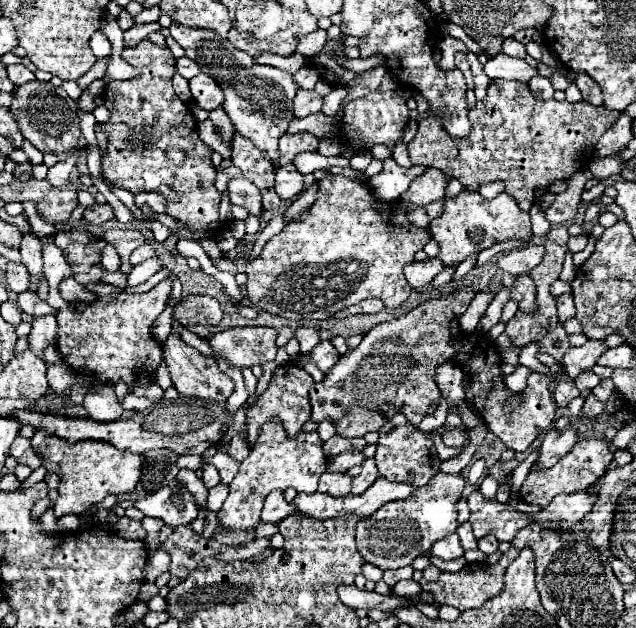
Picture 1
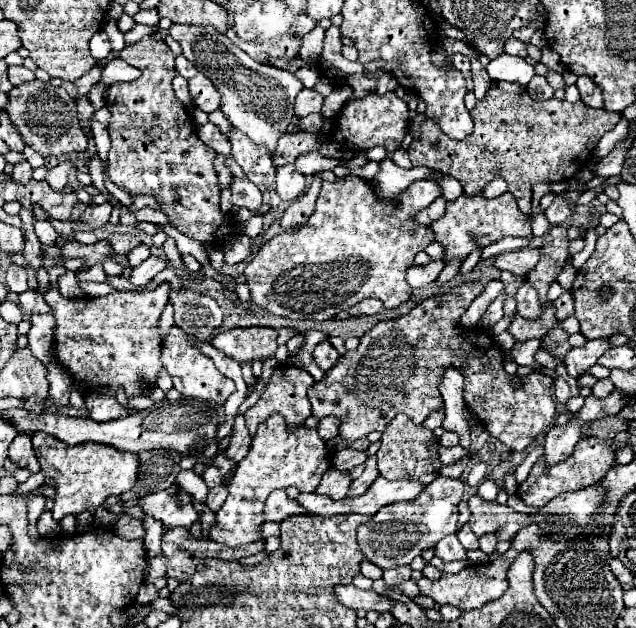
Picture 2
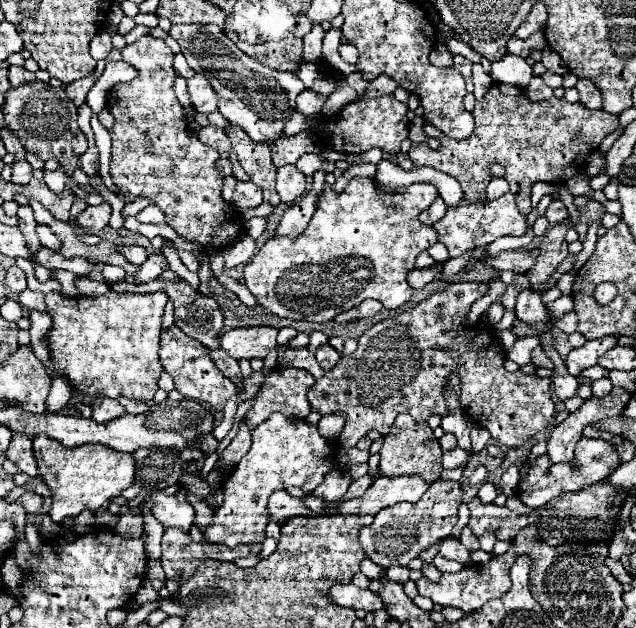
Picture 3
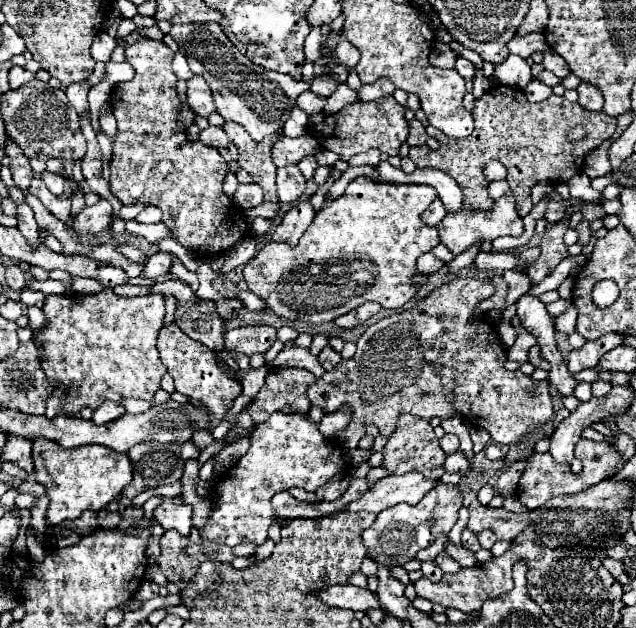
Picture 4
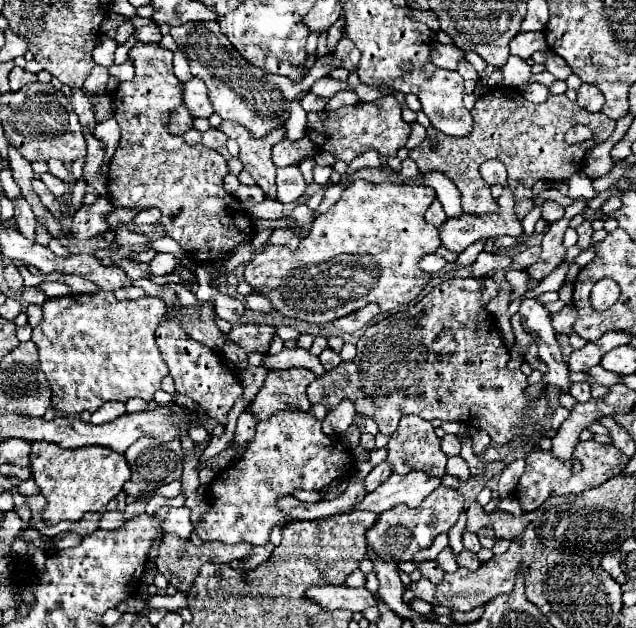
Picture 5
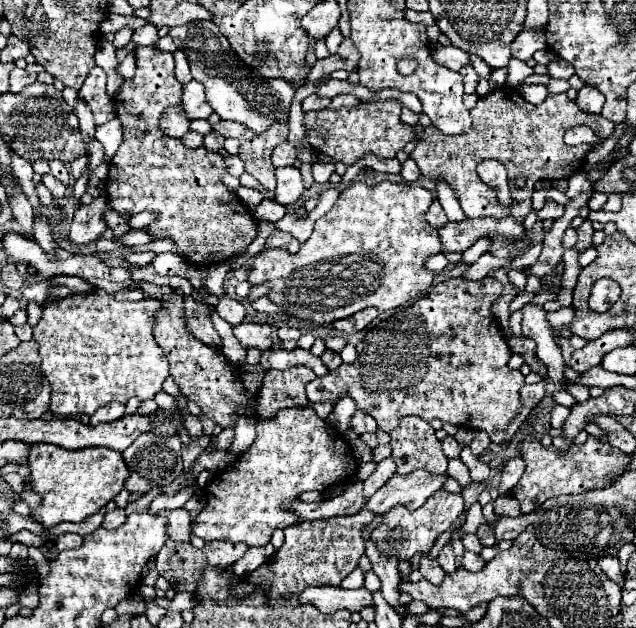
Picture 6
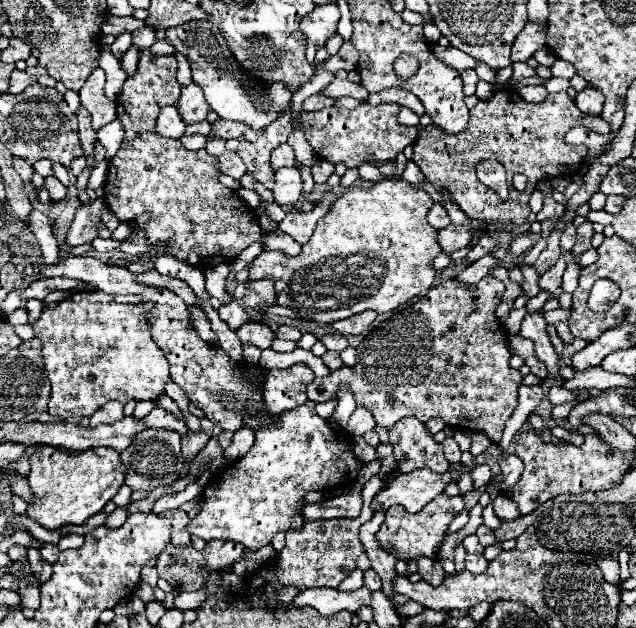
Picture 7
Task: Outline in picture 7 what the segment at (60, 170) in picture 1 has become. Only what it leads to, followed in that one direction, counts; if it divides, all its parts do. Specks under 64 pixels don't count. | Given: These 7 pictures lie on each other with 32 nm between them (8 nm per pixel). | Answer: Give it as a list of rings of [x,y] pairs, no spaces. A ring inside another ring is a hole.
[[[50,176],[50,178],[46,178],[46,190],[50,192],[50,198],[52,198],[52,202],[60,202],[60,200],[64,200],[66,198],[66,194],[68,194],[68,190],[54,178],[54,176]]]

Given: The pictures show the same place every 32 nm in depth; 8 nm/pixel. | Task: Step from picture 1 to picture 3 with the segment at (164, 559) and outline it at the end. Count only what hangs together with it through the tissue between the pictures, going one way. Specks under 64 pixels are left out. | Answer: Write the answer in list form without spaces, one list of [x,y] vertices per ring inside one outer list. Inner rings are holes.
[[[150,560],[150,562],[148,562],[146,578],[148,578],[148,580],[166,580],[164,570],[162,570],[162,566],[160,566],[160,562],[158,562],[158,560]]]

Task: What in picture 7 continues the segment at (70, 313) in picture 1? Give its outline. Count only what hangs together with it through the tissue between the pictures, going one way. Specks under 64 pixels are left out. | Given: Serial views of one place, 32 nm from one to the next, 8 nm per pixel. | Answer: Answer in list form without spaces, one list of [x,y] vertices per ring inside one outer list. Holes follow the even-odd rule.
[[[101,290],[70,294],[64,304],[54,308],[46,308],[36,320],[34,332],[36,338],[42,340],[44,368],[50,376],[51,396],[48,403],[48,414],[60,420],[78,420],[82,416],[92,416],[98,408],[102,408],[110,400],[118,400],[126,404],[128,400],[150,400],[156,402],[160,394],[164,394],[164,386],[170,380],[168,360],[164,352],[158,348],[150,336],[146,312],[148,304],[118,304],[114,296]]]

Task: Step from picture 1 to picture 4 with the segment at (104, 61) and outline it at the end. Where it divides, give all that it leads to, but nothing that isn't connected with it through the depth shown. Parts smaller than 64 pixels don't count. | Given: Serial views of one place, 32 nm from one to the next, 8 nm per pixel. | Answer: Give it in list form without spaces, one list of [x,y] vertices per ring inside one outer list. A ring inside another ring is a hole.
[[[80,82],[76,86],[68,86],[68,90],[66,90],[66,96],[68,96],[70,104],[74,106],[74,110],[78,112],[80,118],[82,116],[90,118],[90,106],[88,106],[86,94],[88,94],[88,84],[86,82]]]

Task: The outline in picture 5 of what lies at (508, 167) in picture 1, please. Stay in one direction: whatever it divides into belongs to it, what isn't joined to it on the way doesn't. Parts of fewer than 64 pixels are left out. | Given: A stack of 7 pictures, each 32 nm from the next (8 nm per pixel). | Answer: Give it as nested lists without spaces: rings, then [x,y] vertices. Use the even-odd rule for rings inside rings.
[[[498,86],[494,88],[490,94],[486,92],[484,96],[480,96],[476,100],[476,106],[472,108],[472,118],[474,118],[474,128],[470,134],[466,134],[464,138],[442,138],[442,132],[436,130],[434,126],[430,126],[426,130],[426,140],[416,146],[414,150],[410,150],[410,158],[418,164],[420,172],[422,174],[428,174],[428,172],[442,172],[444,176],[448,176],[456,188],[460,190],[460,196],[462,196],[462,210],[466,214],[472,214],[472,216],[482,216],[482,214],[496,214],[498,212],[498,204],[496,200],[492,198],[492,192],[490,192],[490,186],[480,178],[480,172],[478,172],[478,166],[490,158],[496,158],[500,160],[506,170],[508,170],[508,186],[514,194],[514,212],[516,212],[516,218],[524,220],[524,216],[532,210],[532,186],[538,182],[538,180],[568,180],[572,174],[580,172],[582,166],[584,166],[584,156],[590,148],[594,148],[598,142],[604,142],[612,132],[614,132],[614,126],[616,122],[612,122],[608,116],[604,116],[602,112],[588,112],[588,110],[580,110],[580,106],[576,102],[570,102],[566,98],[566,94],[558,94],[558,96],[548,96],[546,102],[542,104],[530,104],[522,94],[518,94],[516,90],[512,88],[504,88],[504,86]],[[576,124],[584,124],[588,126],[592,132],[594,132],[594,138],[592,142],[584,142],[584,144],[566,144],[564,142],[564,134],[566,130],[570,130],[572,126]]]

